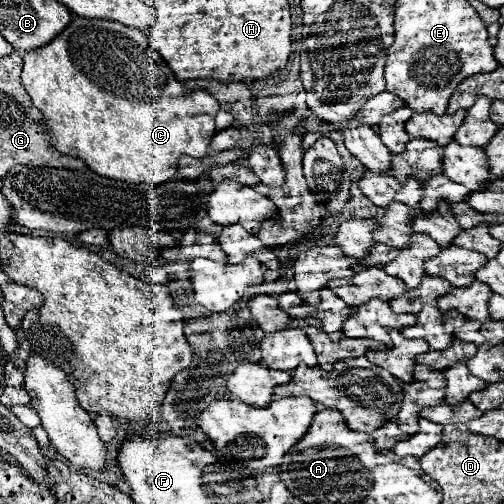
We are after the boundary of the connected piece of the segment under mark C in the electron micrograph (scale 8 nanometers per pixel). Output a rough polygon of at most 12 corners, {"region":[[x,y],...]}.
{"region":[[74,16],[24,52],[56,150],[158,186],[218,100],[138,28]]}

